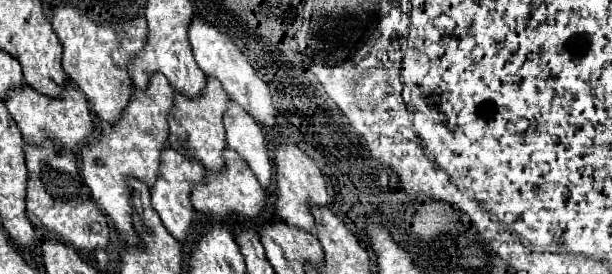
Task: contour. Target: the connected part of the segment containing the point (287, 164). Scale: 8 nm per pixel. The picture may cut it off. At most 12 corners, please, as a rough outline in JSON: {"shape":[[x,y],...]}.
{"shape":[[292,142],[276,146],[276,214],[312,232],[328,204],[320,168]]}

